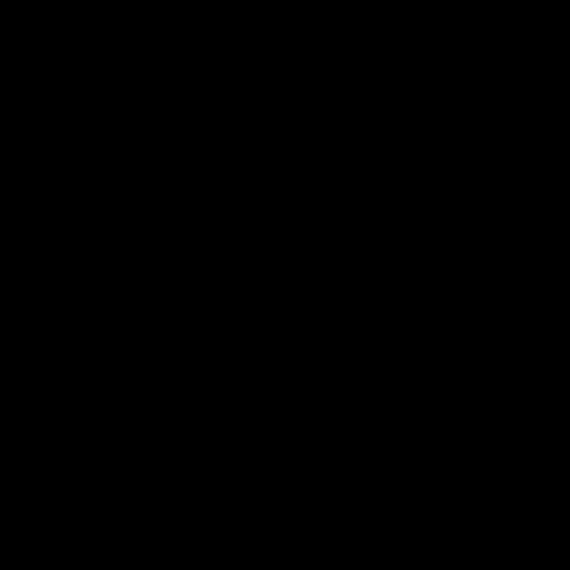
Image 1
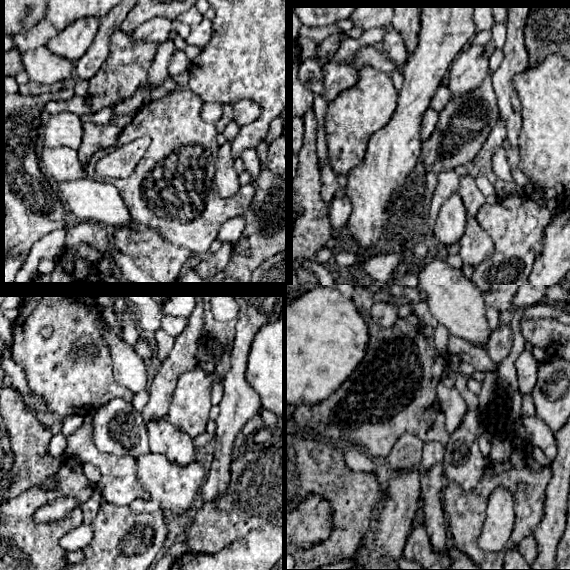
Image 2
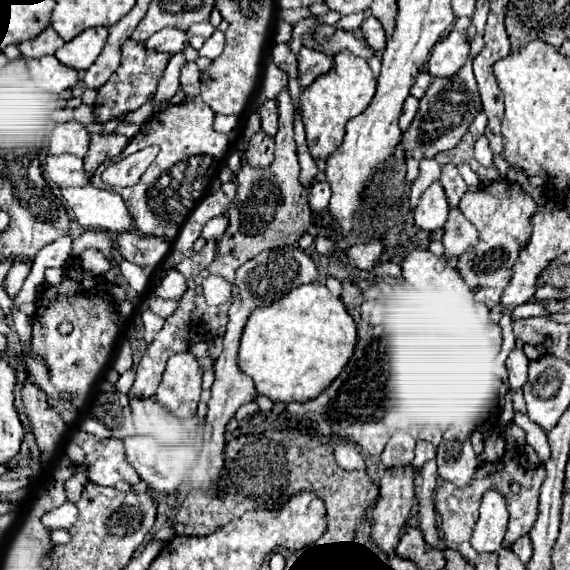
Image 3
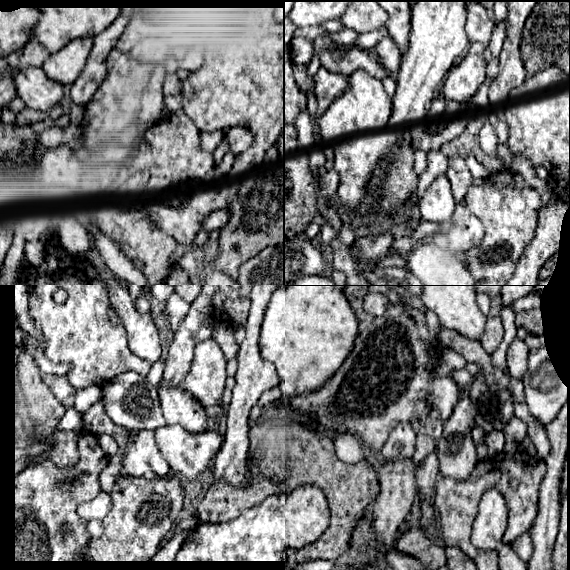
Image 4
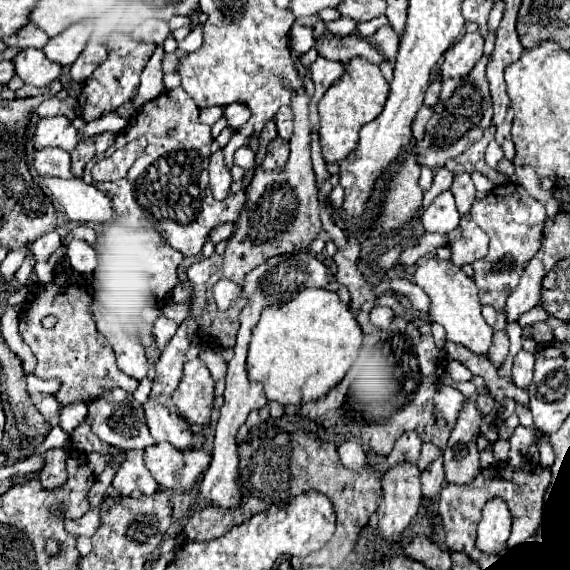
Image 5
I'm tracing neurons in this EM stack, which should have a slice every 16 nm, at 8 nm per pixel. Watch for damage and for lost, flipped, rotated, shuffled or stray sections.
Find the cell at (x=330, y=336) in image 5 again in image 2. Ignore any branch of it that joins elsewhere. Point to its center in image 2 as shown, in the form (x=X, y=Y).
(x=306, y=352)

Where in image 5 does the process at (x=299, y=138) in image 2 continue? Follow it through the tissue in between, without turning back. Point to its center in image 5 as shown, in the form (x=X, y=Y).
(x=285, y=119)

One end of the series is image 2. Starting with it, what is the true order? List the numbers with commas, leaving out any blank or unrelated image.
2, 3, 4, 5

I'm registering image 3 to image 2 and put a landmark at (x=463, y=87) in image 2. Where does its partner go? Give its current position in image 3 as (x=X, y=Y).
(x=443, y=73)

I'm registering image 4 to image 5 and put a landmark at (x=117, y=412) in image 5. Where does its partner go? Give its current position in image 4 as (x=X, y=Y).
(x=130, y=395)

